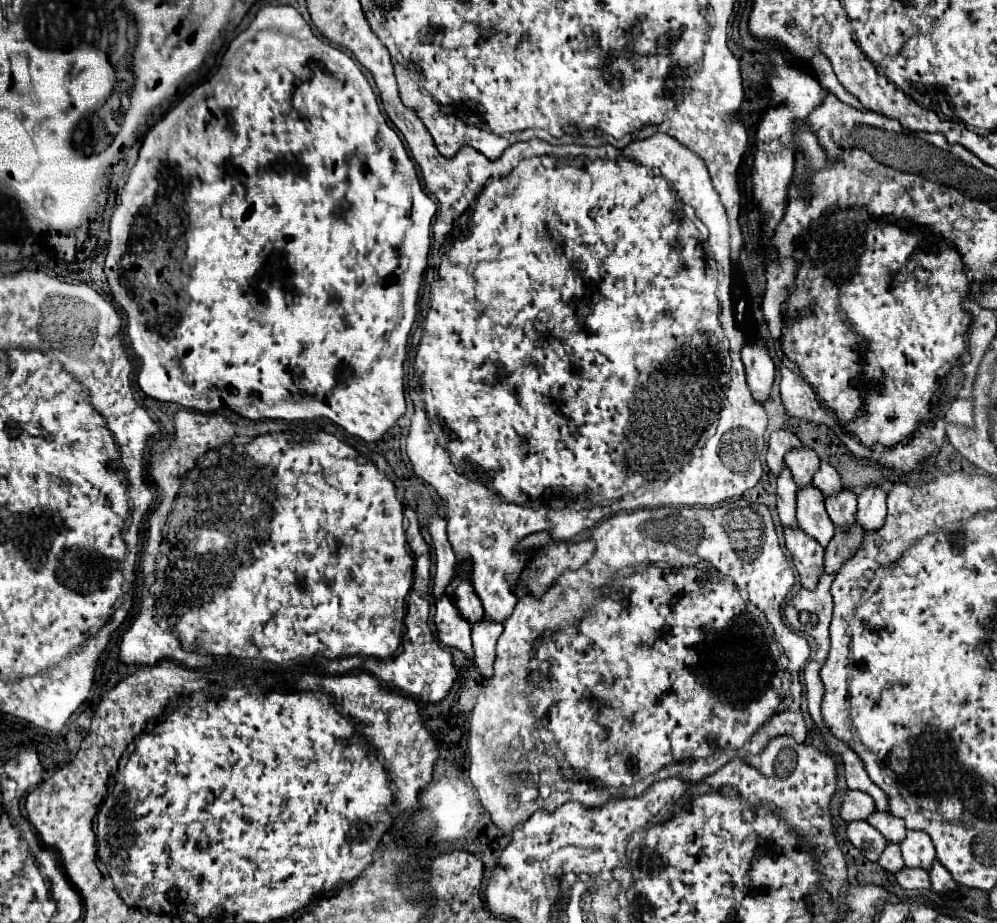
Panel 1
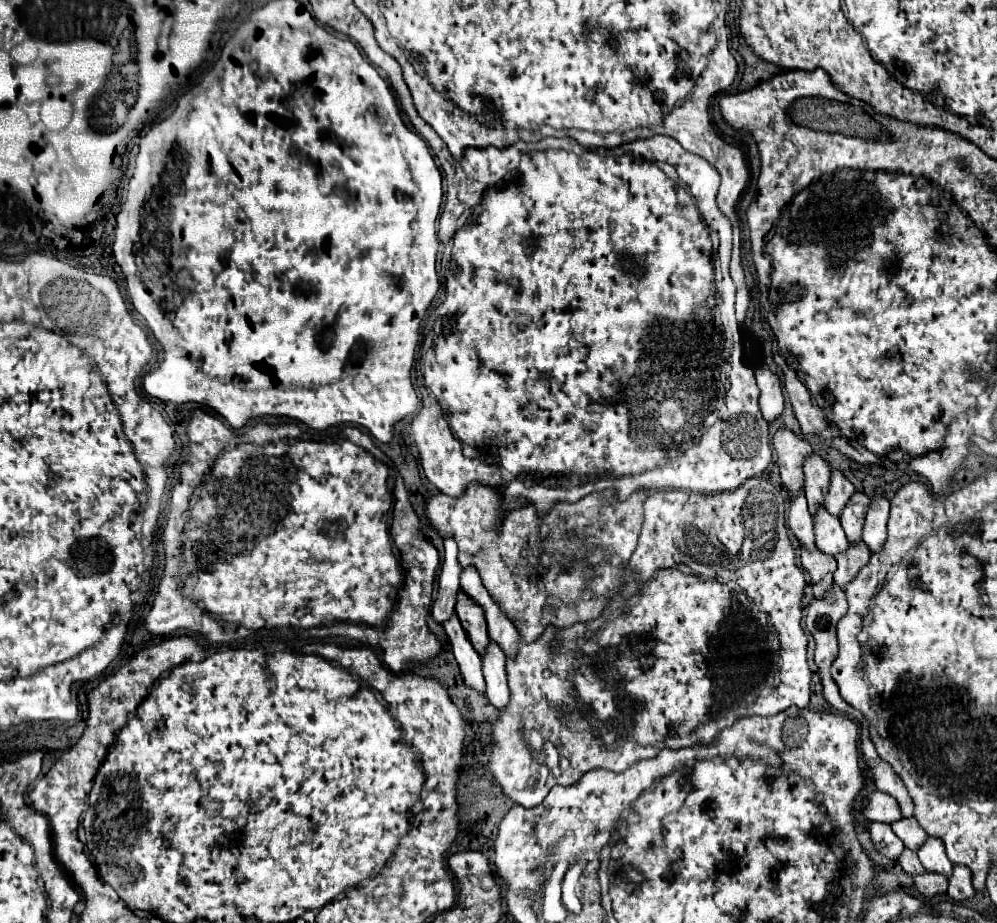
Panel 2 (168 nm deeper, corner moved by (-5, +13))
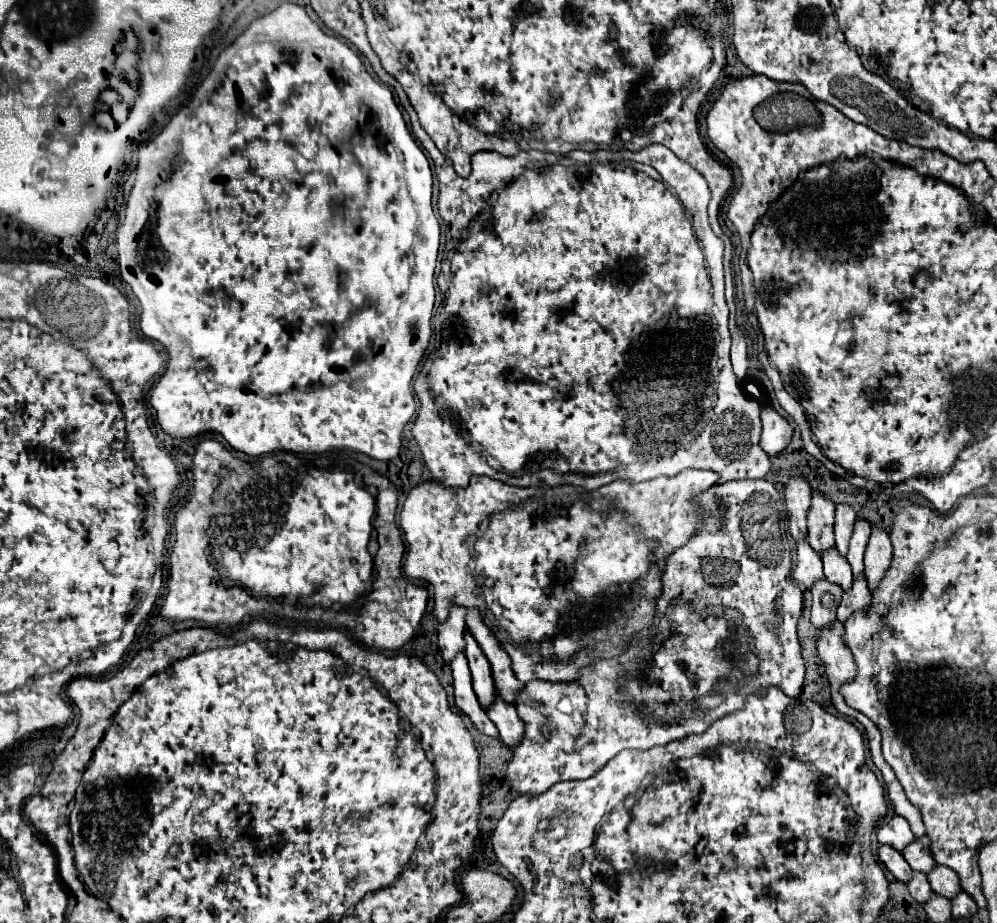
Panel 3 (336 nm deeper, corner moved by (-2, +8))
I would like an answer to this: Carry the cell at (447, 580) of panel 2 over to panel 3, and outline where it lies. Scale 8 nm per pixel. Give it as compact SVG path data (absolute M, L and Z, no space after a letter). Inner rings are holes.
M454 605L446 623L438 627L438 645L446 663L452 663L456 653L464 651L464 633L466 633L466 609Z

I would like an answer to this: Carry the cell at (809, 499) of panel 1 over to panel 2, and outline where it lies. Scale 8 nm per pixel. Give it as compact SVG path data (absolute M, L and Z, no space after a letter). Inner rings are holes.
M823 506L817 508L813 516L813 526L815 526L815 546L819 550L831 556L837 556L839 552L847 550L849 540L843 532L841 522L837 520L837 516L831 516Z

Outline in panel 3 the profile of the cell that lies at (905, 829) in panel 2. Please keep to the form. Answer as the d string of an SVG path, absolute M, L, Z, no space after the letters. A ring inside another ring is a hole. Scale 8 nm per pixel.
M928 837L916 839L912 845L908 845L908 849L904 849L902 855L908 861L908 865L914 871L920 871L920 873L930 873L934 869L934 865L936 865L936 861L932 861Z

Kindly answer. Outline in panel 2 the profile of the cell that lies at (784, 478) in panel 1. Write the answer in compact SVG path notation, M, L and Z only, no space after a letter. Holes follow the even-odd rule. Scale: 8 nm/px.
M799 492L799 496L791 496L791 508L789 508L789 528L791 532L797 536L797 540L809 548L815 546L815 538L813 538L813 520L811 520L811 512L807 508L807 500L805 500L805 492Z

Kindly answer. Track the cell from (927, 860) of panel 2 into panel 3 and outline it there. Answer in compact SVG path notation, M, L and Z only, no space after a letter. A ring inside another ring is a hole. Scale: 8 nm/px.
M936 865L930 873L928 873L928 881L932 885L934 893L940 893L946 899L954 899L960 893L960 883L958 877L952 869Z

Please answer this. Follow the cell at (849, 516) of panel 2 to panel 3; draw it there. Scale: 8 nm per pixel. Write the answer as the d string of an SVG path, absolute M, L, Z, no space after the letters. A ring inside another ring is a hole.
M864 519L856 521L854 527L854 535L850 539L850 549L848 549L848 563L852 565L852 573L854 579L860 577L860 573L864 573L864 551L868 545L868 537L870 537L870 523Z

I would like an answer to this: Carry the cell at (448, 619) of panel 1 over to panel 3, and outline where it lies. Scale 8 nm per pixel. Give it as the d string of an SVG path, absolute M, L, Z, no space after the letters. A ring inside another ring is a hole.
M458 653L456 659L452 661L452 675L454 675L454 707L468 715L472 725L488 737L498 737L498 729L496 725L488 719L488 715L484 713L484 709L480 707L480 703L476 701L474 689L472 689L472 677L468 673L468 661L464 657L464 653Z

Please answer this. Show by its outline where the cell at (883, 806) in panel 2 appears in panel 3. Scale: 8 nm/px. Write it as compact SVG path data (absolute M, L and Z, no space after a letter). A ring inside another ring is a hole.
M900 815L884 819L878 825L876 835L878 835L878 841L882 845L890 845L900 853L902 853L902 849L906 849L914 841L914 833L910 831L908 821L904 817L900 817Z

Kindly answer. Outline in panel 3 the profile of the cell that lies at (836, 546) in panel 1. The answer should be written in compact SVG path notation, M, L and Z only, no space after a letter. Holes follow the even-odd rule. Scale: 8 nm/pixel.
M866 577L854 581L854 587L844 593L842 603L838 607L838 621L844 623L856 611L868 611L870 605L870 591L866 585Z

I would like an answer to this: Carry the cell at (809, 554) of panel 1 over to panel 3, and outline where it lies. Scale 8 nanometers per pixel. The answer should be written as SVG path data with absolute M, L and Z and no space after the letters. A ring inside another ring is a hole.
M820 581L812 589L812 597L814 597L814 601L812 601L812 625L816 629L824 629L824 627L832 625L832 621L836 621L840 593L844 593L844 591L828 581Z

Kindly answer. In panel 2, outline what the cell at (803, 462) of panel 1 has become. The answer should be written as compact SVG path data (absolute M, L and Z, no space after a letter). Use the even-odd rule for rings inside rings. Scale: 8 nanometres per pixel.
M813 454L805 460L803 474L805 474L805 496L809 502L809 510L815 514L815 510L823 506L823 498L829 488L831 466L819 454Z

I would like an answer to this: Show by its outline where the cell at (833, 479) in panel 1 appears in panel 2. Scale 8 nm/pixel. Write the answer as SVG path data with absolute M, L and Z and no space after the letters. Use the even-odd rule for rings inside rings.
M831 470L831 484L829 484L829 492L825 496L825 508L839 516L843 504L851 498L851 494L855 492L855 486L843 476L843 472L839 470Z

